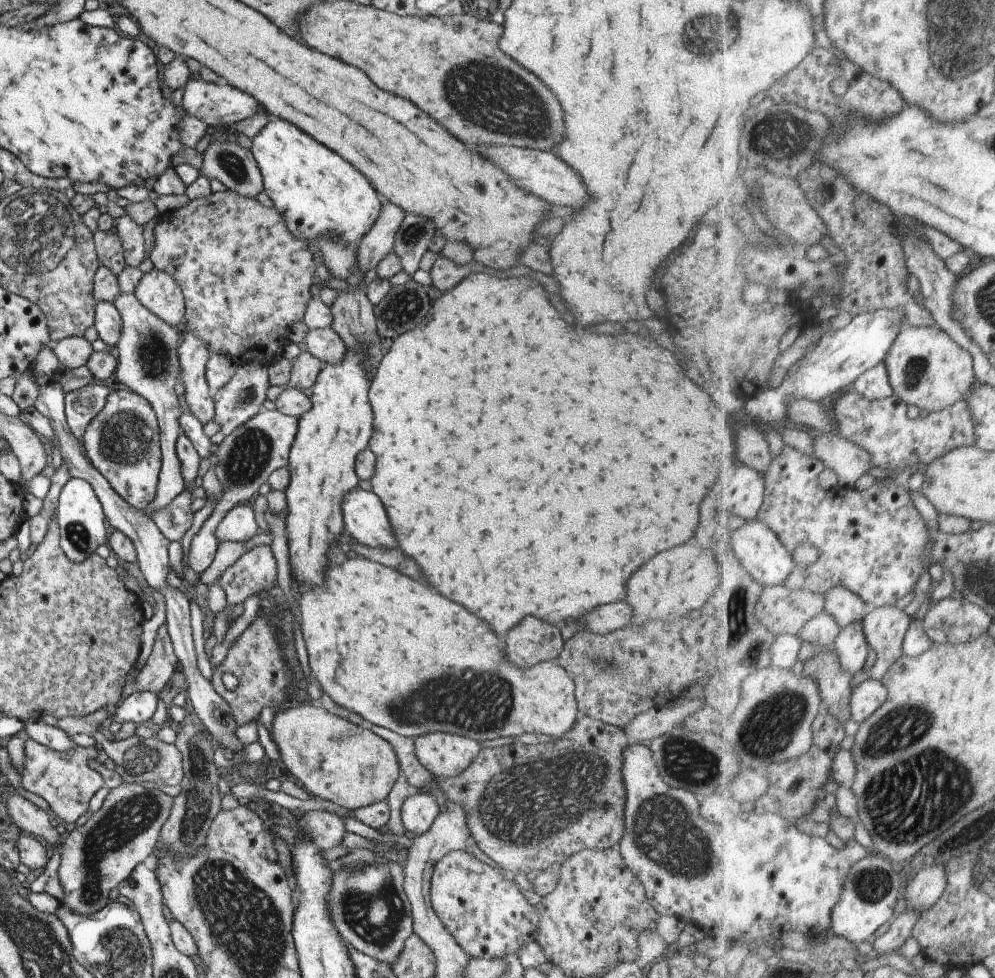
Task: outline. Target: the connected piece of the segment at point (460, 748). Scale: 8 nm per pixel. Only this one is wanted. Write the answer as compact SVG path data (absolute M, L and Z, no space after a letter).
M441 732L423 734L412 742L419 764L430 775L440 778L455 777L463 772L481 749L475 740Z

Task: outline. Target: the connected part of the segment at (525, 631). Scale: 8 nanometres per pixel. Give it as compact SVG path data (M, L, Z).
M537 618L517 622L505 640L504 652L509 663L517 668L529 668L543 661L554 661L563 647L559 627Z

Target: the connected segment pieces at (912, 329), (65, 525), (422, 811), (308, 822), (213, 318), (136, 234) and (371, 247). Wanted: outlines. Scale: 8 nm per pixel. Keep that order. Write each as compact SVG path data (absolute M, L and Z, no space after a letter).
M938 325L906 326L885 359L895 394L909 406L931 413L966 401L977 384L974 356Z
M74 477L59 492L56 505L55 518L57 518L58 542L63 556L77 564L83 562L95 553L99 545L106 545L107 532L105 531L105 518L101 504L95 498L91 486L81 478Z
M410 789L409 795L401 804L400 812L403 828L416 837L431 827L439 811L435 799L427 792Z
M326 811L304 812L297 826L320 850L340 844L346 833L343 820Z
M225 190L225 192L211 192L205 198L197 198L189 201L188 204L179 208L179 210L160 214L157 218L157 224L153 226L153 246L149 250L149 260L154 268L169 272L175 282L181 288L181 295L184 301L184 323L187 328L207 346L209 353L226 355L235 362L236 366L244 363L259 362L269 367L274 359L279 359L283 354L283 347L289 343L289 334L291 334L291 326L295 326L297 320L303 319L307 302L312 298L310 296L310 286L315 282L315 264L313 263L312 252L307 248L307 244L303 240L295 240L293 233L286 228L286 223L281 214L275 208L267 208L261 206L257 200L253 198L245 198L239 196L233 190Z
M124 215L115 220L115 232L121 242L125 265L138 267L146 256L142 226L135 224L131 218Z
M381 204L379 216L359 241L355 262L361 272L373 270L392 250L394 237L403 221L404 213L395 204Z

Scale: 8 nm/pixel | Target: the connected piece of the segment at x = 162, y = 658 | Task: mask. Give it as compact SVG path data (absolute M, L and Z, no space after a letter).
M163 623L157 628L151 654L135 676L133 690L135 692L159 692L167 684L173 672L178 669L177 665L178 661Z

